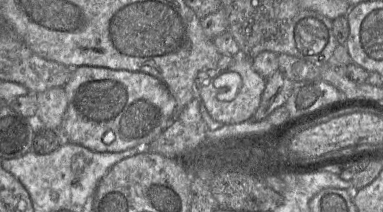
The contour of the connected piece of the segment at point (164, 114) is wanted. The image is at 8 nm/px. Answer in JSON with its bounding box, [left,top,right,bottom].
[59,66,176,152]

